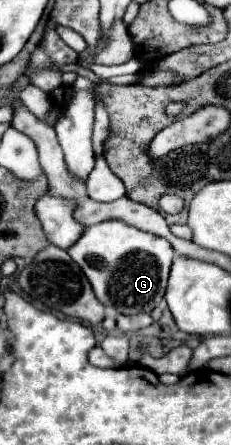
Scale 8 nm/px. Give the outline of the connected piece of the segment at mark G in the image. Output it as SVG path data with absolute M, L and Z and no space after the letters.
M104 221L86 227L84 235L68 249L68 255L82 267L104 307L114 307L116 315L140 315L152 313L162 301L176 253L162 237L130 227L124 221Z

